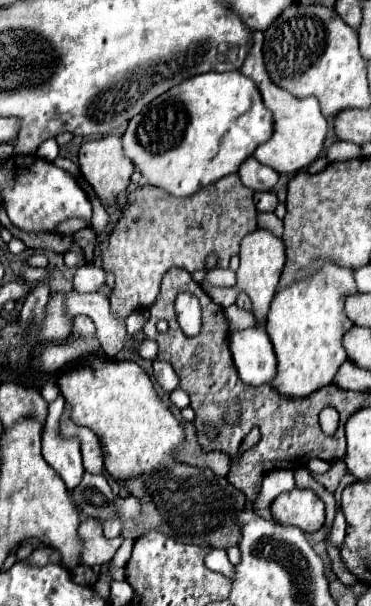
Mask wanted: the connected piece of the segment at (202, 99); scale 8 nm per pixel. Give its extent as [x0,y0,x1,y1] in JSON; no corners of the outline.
[122,71,274,197]

